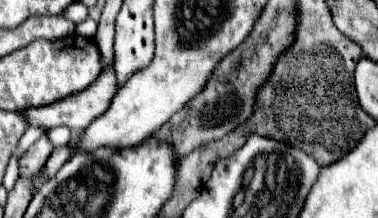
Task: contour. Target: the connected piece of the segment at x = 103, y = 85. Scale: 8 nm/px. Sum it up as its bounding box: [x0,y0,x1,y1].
[19,67,115,133]

